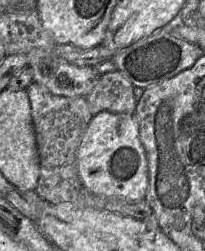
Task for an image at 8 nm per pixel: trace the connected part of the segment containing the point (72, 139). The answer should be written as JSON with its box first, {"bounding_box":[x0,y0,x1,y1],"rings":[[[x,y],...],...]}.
{"bounding_box":[25,81,154,221],"rings":[[[32,81],[25,89],[31,108],[32,124],[39,159],[39,177],[36,194],[51,204],[70,202],[83,207],[116,212],[143,221],[154,221],[154,213],[146,200],[128,202],[116,197],[98,195],[89,191],[81,182],[76,153],[82,135],[92,118],[84,97],[58,96]]]}

